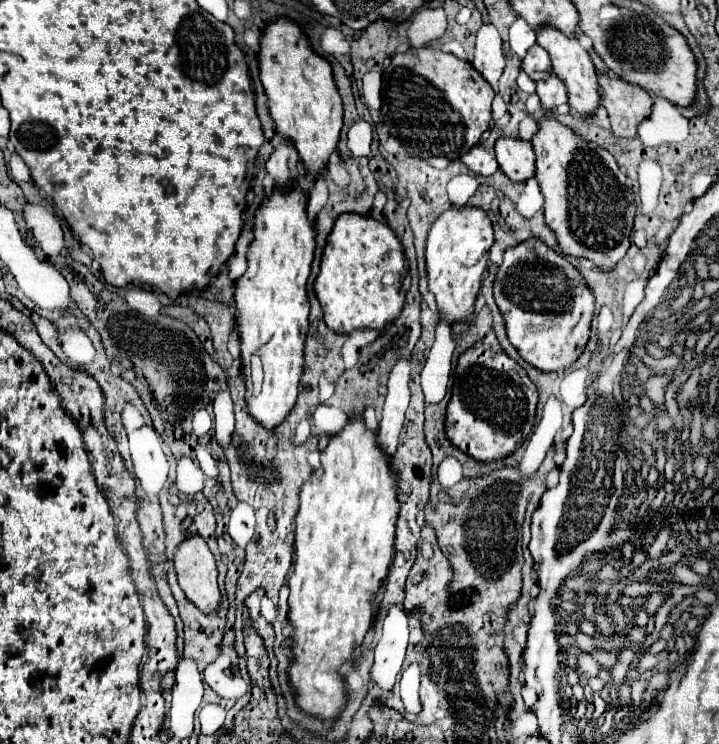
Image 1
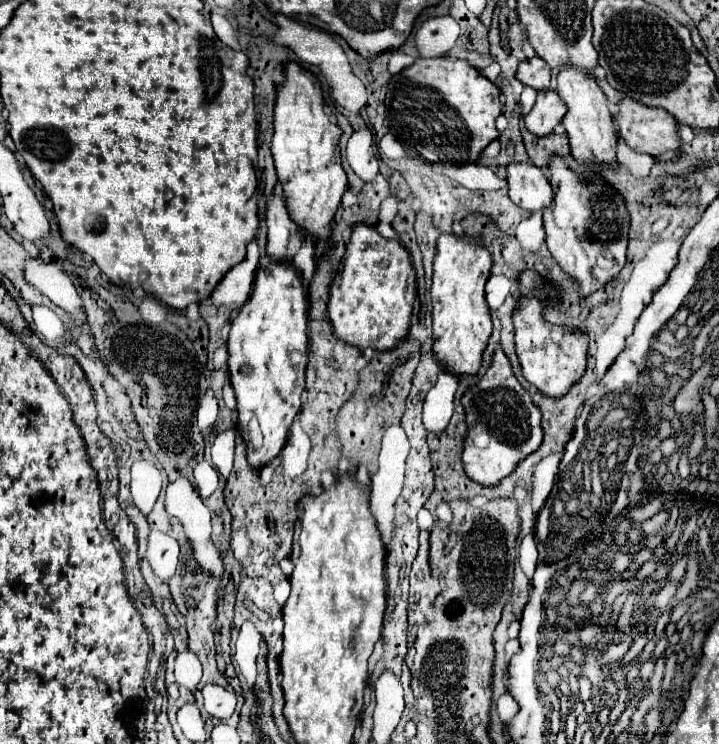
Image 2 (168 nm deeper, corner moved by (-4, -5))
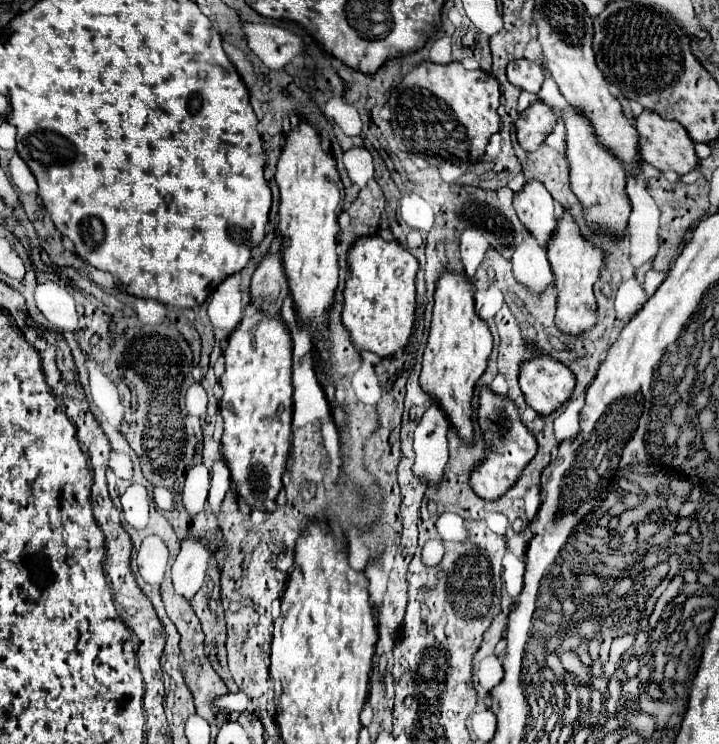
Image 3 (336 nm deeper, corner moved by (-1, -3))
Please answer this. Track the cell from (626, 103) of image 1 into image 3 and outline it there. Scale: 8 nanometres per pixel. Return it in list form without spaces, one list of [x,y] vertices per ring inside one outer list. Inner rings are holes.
[[[644,110],[636,118],[636,130],[640,134],[640,154],[642,154],[644,162],[652,164],[660,172],[672,170],[678,176],[684,176],[684,174],[688,174],[690,170],[694,170],[698,166],[698,156],[696,156],[696,150],[694,150],[694,142],[690,140],[688,132],[678,122],[666,120],[662,116],[658,116],[656,112]]]

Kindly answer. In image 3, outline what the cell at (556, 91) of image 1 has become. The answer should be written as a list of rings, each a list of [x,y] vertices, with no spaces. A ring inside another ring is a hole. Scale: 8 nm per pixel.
[[[544,102],[532,104],[516,120],[516,138],[518,138],[520,146],[526,152],[538,150],[538,146],[544,142],[544,138],[554,130],[556,120],[558,118],[550,106],[546,106]]]

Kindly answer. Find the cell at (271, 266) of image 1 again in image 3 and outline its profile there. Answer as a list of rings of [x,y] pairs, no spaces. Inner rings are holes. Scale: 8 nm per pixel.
[[[246,306],[244,308],[244,320],[240,322],[240,326],[232,332],[230,336],[230,342],[228,342],[228,348],[224,350],[224,374],[220,376],[220,386],[222,386],[222,398],[220,398],[220,416],[224,420],[224,432],[222,432],[222,456],[224,456],[224,462],[230,470],[230,476],[232,476],[232,484],[234,484],[234,492],[238,496],[238,500],[242,500],[250,512],[254,510],[268,510],[264,506],[266,500],[276,500],[278,492],[282,490],[282,474],[286,470],[286,462],[290,458],[290,436],[292,436],[292,430],[290,430],[290,424],[292,424],[292,338],[290,338],[290,332],[286,328],[286,324],[280,320],[280,316],[272,318],[268,316],[266,312],[260,312],[256,310],[254,306]]]

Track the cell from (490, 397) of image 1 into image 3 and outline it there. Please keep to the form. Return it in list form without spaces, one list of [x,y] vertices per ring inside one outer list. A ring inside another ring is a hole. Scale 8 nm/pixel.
[[[488,388],[480,394],[480,412],[478,412],[478,424],[484,432],[484,438],[488,442],[486,458],[472,470],[470,486],[474,492],[484,500],[498,500],[502,494],[506,494],[520,478],[526,464],[536,454],[536,438],[528,432],[528,428],[518,418],[518,408],[512,400],[500,398]]]

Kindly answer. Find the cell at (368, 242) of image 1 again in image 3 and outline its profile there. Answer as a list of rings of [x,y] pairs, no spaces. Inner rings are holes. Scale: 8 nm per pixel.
[[[366,236],[360,238],[348,252],[348,280],[344,290],[344,310],[342,310],[342,322],[350,332],[350,338],[358,350],[374,352],[380,358],[394,356],[398,350],[402,350],[412,332],[414,332],[414,312],[416,312],[416,272],[418,272],[418,260],[398,242],[388,242],[380,236]]]

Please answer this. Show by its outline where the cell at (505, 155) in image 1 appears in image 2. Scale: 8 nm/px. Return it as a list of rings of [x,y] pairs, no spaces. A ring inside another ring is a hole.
[[[509,162],[507,184],[511,200],[529,212],[541,212],[553,202],[551,184],[533,162]]]

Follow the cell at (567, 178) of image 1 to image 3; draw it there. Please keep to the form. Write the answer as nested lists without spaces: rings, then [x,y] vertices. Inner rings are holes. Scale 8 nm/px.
[[[568,212],[562,214],[558,220],[558,228],[550,240],[548,248],[548,260],[554,272],[554,286],[558,290],[558,310],[556,310],[556,326],[560,332],[578,336],[586,330],[592,330],[596,326],[596,300],[592,286],[600,276],[604,254],[600,248],[590,244],[580,236],[580,230],[572,216]]]

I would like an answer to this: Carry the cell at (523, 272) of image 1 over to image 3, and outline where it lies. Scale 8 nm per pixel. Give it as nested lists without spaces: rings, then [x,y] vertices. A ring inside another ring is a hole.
[[[534,356],[520,370],[520,388],[526,404],[538,416],[548,416],[558,410],[572,396],[574,384],[574,374],[554,358]]]

